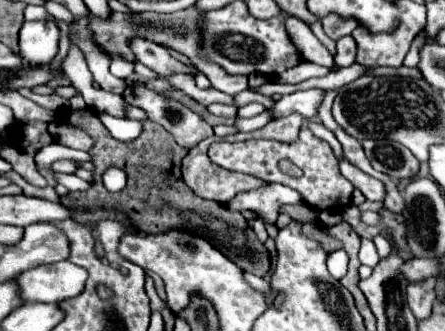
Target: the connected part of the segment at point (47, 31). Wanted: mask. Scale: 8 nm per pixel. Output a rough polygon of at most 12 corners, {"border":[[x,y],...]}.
{"border":[[24,22],[18,56],[46,66],[58,52],[54,22]]}

